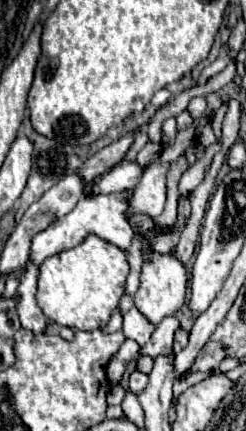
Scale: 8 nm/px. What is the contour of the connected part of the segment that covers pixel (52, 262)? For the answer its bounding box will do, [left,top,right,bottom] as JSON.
[36,235,128,331]

